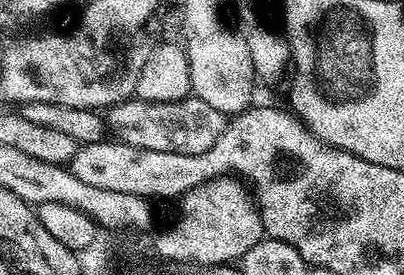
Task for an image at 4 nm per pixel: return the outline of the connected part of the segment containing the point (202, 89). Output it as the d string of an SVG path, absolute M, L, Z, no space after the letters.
M210 29L206 33L183 33L182 45L190 64L192 94L206 100L210 108L218 108L226 116L235 116L253 105L252 89L258 86L250 52L239 33Z

